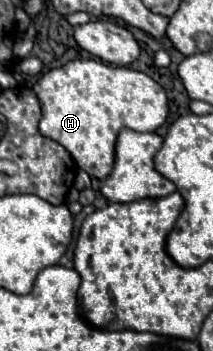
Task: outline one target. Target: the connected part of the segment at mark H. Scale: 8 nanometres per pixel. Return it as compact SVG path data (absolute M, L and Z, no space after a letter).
M71 60L65 66L53 68L37 78L37 82L33 84L33 92L37 94L43 112L39 132L45 138L59 142L73 156L81 170L99 180L103 180L111 172L115 158L115 138L121 128L131 128L137 132L155 132L167 120L169 112L165 90L153 78L133 68L113 66L99 60Z

